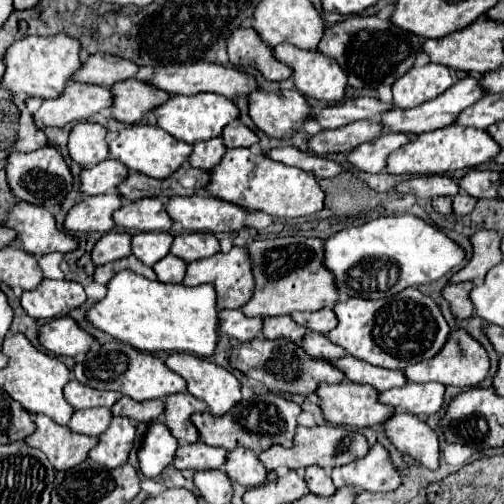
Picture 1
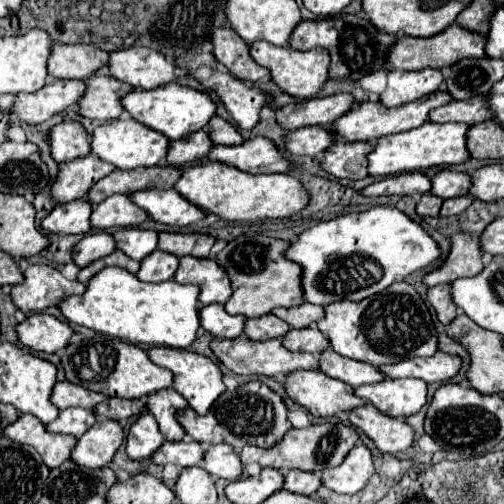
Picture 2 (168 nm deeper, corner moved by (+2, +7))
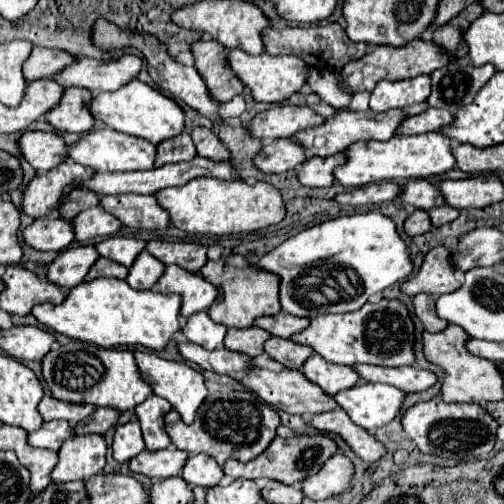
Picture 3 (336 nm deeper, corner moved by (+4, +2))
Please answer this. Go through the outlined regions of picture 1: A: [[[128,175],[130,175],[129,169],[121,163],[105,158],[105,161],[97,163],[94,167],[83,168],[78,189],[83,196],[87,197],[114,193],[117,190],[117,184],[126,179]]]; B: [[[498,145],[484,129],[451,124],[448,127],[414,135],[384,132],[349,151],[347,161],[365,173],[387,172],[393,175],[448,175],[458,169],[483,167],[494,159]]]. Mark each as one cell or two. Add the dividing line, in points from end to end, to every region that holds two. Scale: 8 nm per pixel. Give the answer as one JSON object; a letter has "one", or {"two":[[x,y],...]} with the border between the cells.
{"A":"one","B":{"two":[[411,137],[386,158],[384,171]]}}

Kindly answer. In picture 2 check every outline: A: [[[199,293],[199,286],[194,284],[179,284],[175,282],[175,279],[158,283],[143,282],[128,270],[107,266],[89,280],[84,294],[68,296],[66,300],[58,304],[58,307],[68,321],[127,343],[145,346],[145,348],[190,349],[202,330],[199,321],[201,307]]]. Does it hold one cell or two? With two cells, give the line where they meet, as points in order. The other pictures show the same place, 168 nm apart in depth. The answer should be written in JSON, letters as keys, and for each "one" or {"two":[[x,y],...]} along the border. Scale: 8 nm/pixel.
{"A":"one"}

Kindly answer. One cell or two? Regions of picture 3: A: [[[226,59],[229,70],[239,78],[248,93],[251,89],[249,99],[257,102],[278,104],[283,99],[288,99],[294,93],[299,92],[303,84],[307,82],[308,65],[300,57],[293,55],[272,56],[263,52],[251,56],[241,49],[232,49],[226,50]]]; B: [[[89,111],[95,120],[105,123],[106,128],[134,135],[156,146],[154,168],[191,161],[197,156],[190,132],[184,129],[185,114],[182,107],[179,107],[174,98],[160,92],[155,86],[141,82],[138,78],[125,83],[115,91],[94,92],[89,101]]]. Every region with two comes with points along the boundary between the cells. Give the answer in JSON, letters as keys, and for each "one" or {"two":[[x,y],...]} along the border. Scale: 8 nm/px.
{"A":"one","B":{"two":[[184,130],[162,140],[156,146]]}}

